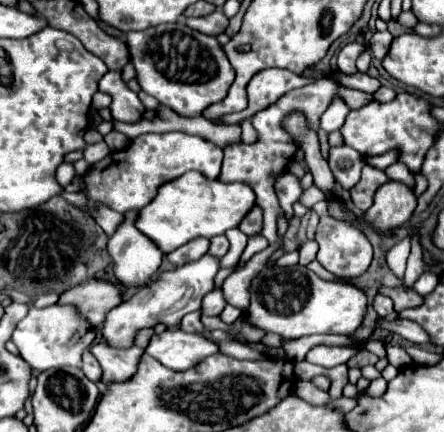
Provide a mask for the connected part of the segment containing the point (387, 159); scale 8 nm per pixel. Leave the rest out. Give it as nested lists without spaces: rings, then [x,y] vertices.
[[[390,150],[386,154],[366,158],[366,163],[380,170],[385,170],[388,166],[398,160],[398,150]]]

